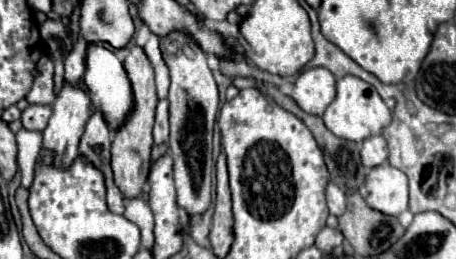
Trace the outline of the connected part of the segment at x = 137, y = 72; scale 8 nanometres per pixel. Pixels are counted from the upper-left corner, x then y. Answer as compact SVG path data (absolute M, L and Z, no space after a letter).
M131 47L131 53L125 57L125 69L133 85L135 95L135 109L125 121L123 127L117 129L113 145L111 145L111 169L115 183L125 199L135 199L143 193L143 185L147 185L149 179L149 167L151 167L151 147L153 147L153 123L155 123L155 107L157 107L157 95L155 95L155 81L153 81L153 67L141 47Z

